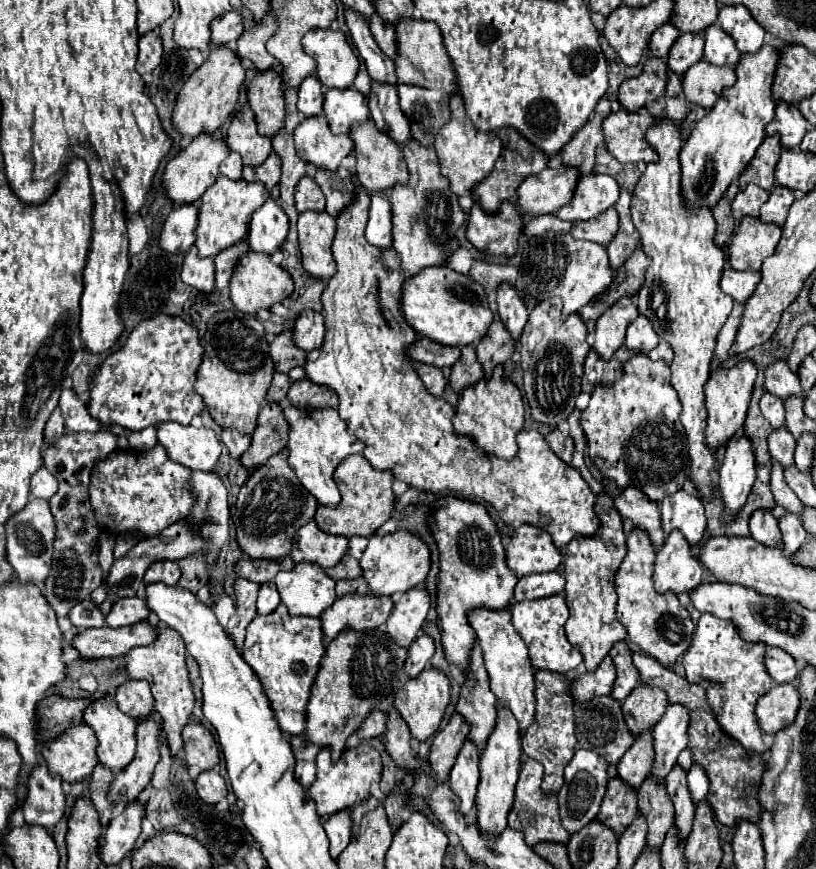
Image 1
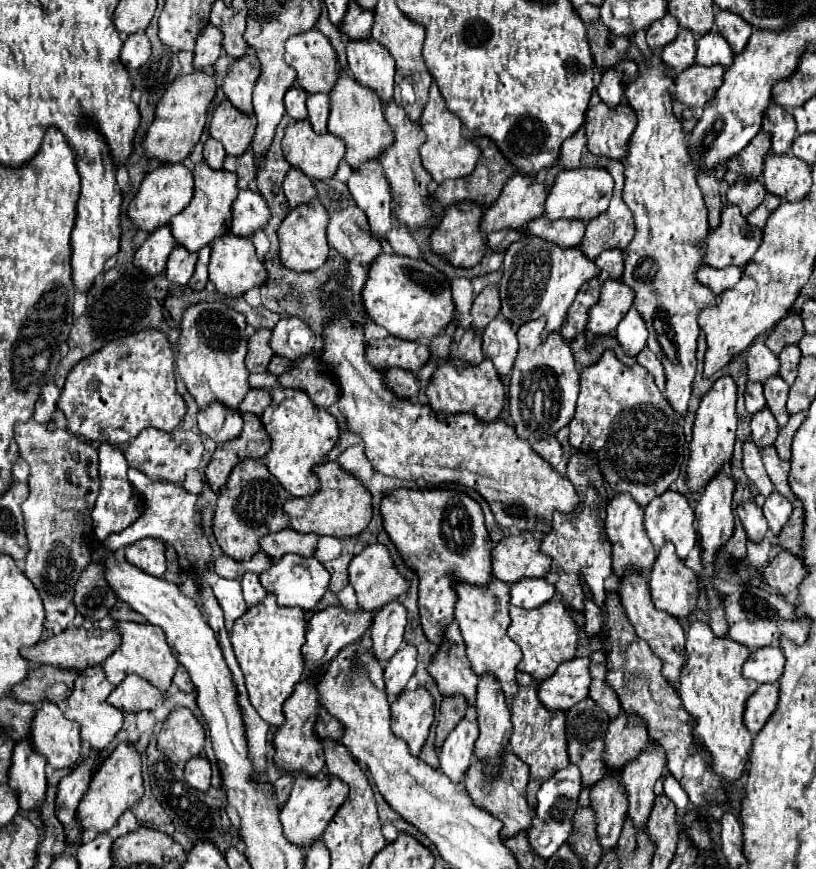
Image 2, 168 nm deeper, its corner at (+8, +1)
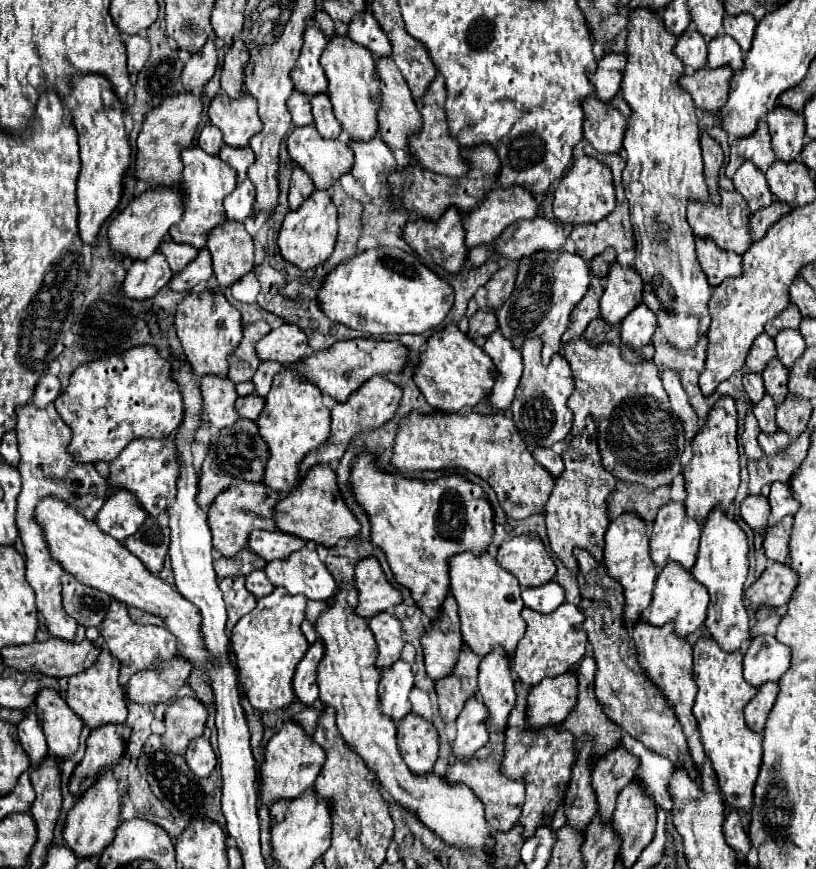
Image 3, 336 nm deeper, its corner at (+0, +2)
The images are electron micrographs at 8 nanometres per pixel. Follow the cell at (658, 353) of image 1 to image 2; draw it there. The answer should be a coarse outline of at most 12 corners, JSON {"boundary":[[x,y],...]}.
{"boundary":[[643,348],[637,364],[645,366],[655,384],[665,392],[665,370],[657,356]]}

